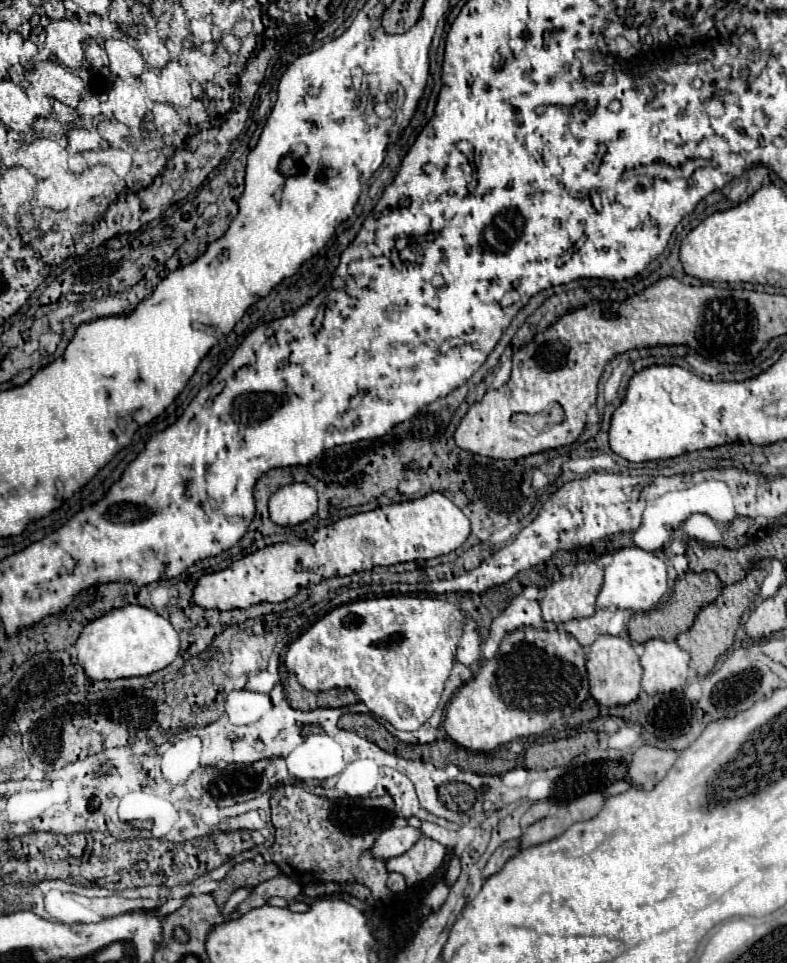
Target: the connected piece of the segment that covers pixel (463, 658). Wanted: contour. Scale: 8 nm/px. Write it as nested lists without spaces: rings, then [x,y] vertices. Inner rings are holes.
[[[468,628],[464,634],[462,634],[462,640],[458,644],[458,654],[456,654],[456,660],[462,662],[464,666],[470,666],[474,662],[480,660],[480,636],[476,630]]]

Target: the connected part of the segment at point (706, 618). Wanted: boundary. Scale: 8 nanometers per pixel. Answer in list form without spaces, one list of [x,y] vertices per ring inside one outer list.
[[[762,560],[748,572],[748,576],[744,580],[740,580],[736,584],[730,584],[730,586],[724,586],[720,596],[710,606],[704,606],[696,614],[696,620],[694,620],[692,628],[682,632],[676,638],[678,646],[690,654],[690,668],[696,670],[700,676],[706,676],[708,672],[712,672],[714,662],[718,660],[718,656],[724,654],[732,646],[734,634],[736,634],[738,624],[740,624],[740,618],[752,606],[752,598],[758,592],[762,580],[768,576],[768,572],[770,572],[770,560]]]

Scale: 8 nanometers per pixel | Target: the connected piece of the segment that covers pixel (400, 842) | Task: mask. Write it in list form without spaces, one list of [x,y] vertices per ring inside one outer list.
[[[404,826],[404,828],[388,828],[380,834],[380,838],[376,840],[372,854],[376,858],[382,860],[390,860],[396,856],[402,856],[404,852],[408,852],[420,838],[422,838],[422,830],[420,828],[412,828],[412,826]]]

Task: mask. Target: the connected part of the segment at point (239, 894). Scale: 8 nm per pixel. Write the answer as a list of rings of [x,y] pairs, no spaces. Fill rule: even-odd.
[[[252,886],[238,888],[238,890],[236,890],[236,892],[230,896],[230,900],[226,902],[226,906],[222,908],[222,910],[224,910],[224,914],[228,916],[228,914],[230,914],[230,912],[232,912],[232,910],[234,910],[234,908],[236,908],[236,906],[238,906],[238,904],[244,900],[244,898],[248,898],[252,892],[254,892],[254,888],[252,888]]]

